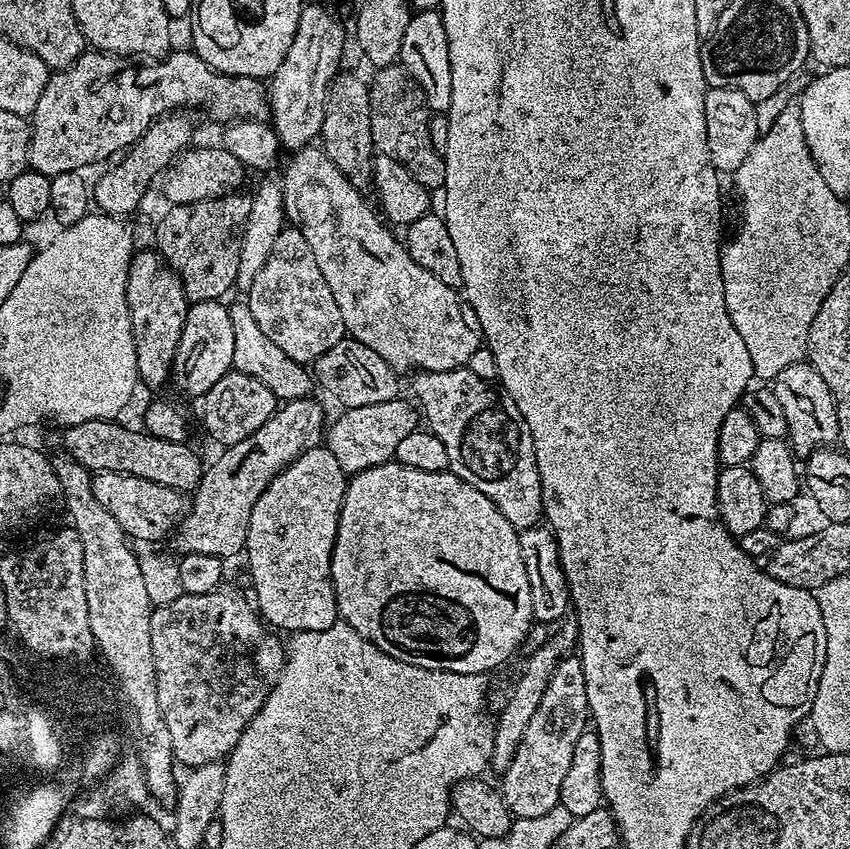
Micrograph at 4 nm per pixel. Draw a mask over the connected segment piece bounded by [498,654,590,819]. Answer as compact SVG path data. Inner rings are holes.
M579 655L567 656L558 662L554 674L546 686L546 694L530 714L526 730L508 769L502 774L504 780L498 784L500 797L515 819L538 818L560 802L562 778L570 767L570 757L574 754L574 742L586 730L586 721L590 713L584 689L584 671ZM585 720L585 724L584 724Z

